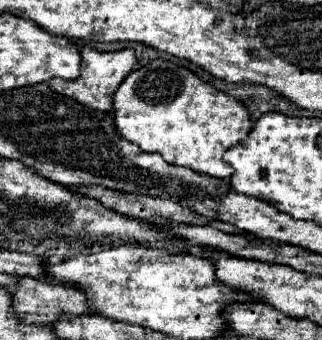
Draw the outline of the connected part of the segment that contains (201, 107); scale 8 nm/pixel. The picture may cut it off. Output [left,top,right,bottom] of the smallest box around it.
[113,62,253,180]

